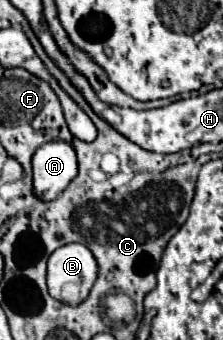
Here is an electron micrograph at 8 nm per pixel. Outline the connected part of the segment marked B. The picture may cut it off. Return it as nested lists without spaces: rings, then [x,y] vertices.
[[[77,242],[57,248],[47,262],[49,294],[65,304],[81,304],[89,296],[97,276],[99,266],[95,256],[87,246]]]

